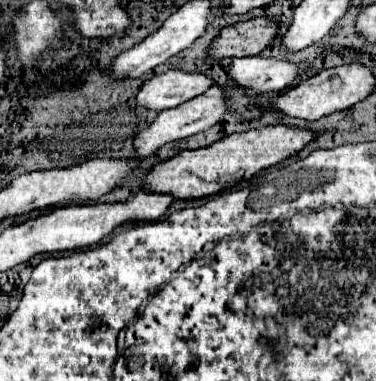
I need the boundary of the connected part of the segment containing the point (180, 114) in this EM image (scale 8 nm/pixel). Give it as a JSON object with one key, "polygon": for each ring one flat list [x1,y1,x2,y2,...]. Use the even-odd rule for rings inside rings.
{"polygon":[[212,86,206,94,200,94,200,98,192,98,176,108,168,108,168,110,162,110,156,120,152,122,152,126,144,132,140,132,134,140,134,146,136,146,136,152,140,156,152,156,162,144,166,142,172,142,172,140,180,140,180,138,186,138,186,136,192,136,192,134,198,134,198,132,204,132,204,130,210,130,214,124,218,124,218,120,222,120,222,116,228,112,228,96,224,92,222,86]]}

